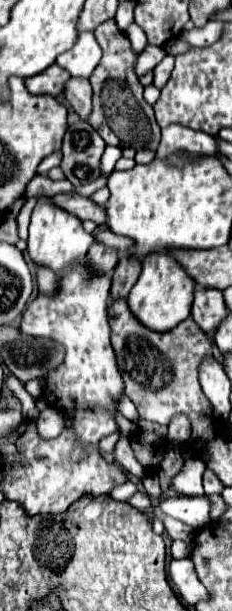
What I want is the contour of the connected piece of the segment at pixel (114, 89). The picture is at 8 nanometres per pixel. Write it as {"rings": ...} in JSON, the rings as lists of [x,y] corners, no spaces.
{"rings":[[[113,19],[105,21],[95,29],[95,37],[103,49],[103,57],[89,77],[93,87],[93,111],[87,117],[87,123],[105,139],[107,145],[117,145],[121,149],[135,147],[137,151],[143,147],[157,149],[161,139],[161,129],[155,121],[153,107],[143,99],[143,85],[135,73],[137,53],[131,47],[131,41],[123,31],[119,31]]]}

